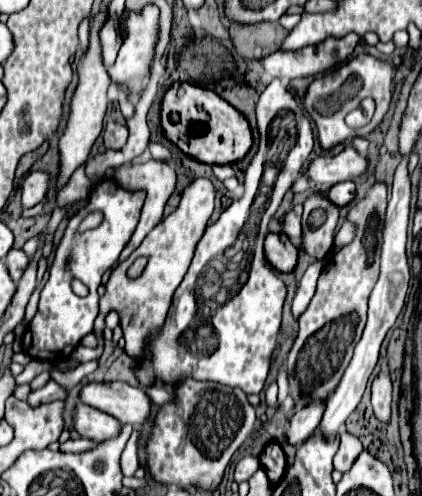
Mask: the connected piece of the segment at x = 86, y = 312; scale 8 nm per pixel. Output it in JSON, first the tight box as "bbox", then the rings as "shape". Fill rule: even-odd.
{"bbox":[22,180,144,364],"shape":[[[102,180],[96,186],[96,192],[90,196],[90,202],[84,210],[80,210],[76,216],[70,218],[68,228],[64,232],[62,242],[56,248],[56,258],[50,268],[48,280],[42,288],[38,312],[30,326],[26,328],[26,334],[22,338],[22,350],[36,358],[36,360],[48,360],[52,364],[64,362],[72,356],[78,342],[94,330],[94,320],[98,314],[98,286],[102,282],[104,272],[118,260],[122,248],[130,240],[130,236],[136,230],[140,208],[144,204],[144,192],[126,192],[118,182],[114,180]],[[92,212],[102,212],[104,220],[98,228],[88,230],[84,234],[78,234],[78,224]],[[78,278],[88,286],[88,296],[80,298],[72,294],[70,280]]]}

